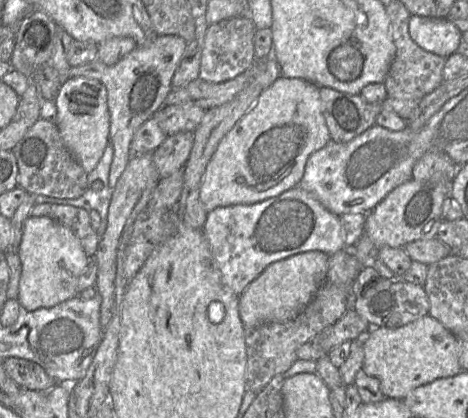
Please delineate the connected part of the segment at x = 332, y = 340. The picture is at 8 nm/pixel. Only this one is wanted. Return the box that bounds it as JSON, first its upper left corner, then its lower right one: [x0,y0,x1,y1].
[297,307,369,361]

